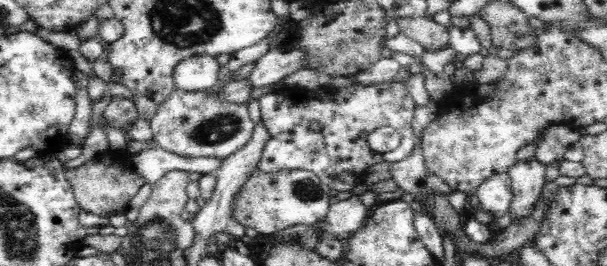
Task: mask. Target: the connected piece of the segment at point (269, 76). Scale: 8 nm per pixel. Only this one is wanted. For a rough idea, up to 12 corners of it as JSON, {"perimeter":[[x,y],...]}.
{"perimeter":[[270,48],[246,81],[254,88],[297,71],[300,52]]}

